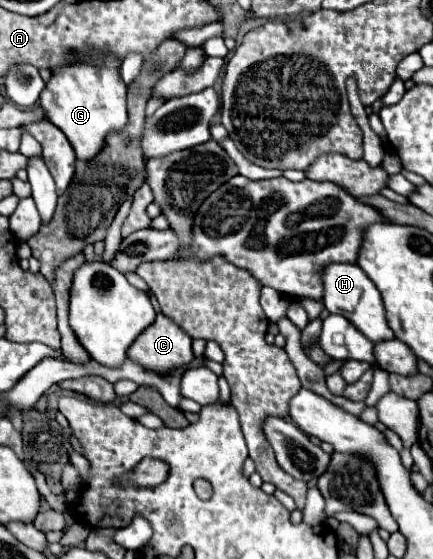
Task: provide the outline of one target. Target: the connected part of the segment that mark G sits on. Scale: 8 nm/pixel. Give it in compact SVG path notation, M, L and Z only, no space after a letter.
M106 56L104 64L68 64L52 72L50 82L40 94L40 106L46 110L48 120L66 134L76 158L82 162L96 158L96 154L104 150L108 134L122 132L128 126L126 84L118 78L118 70L120 62L114 56Z

